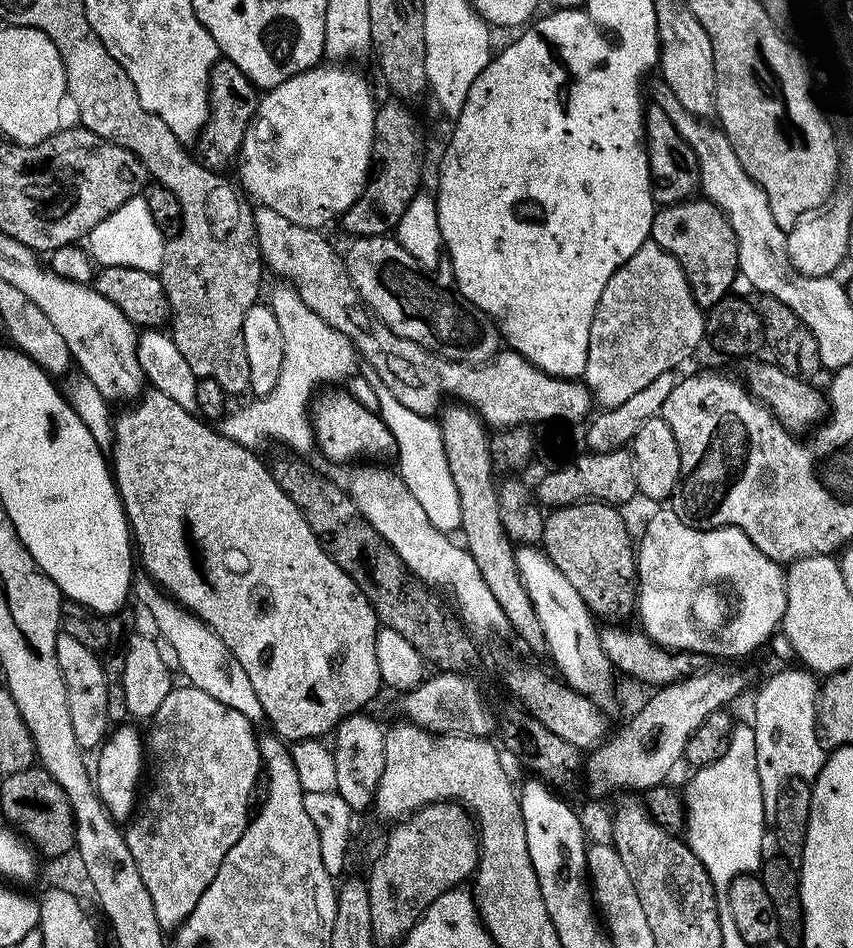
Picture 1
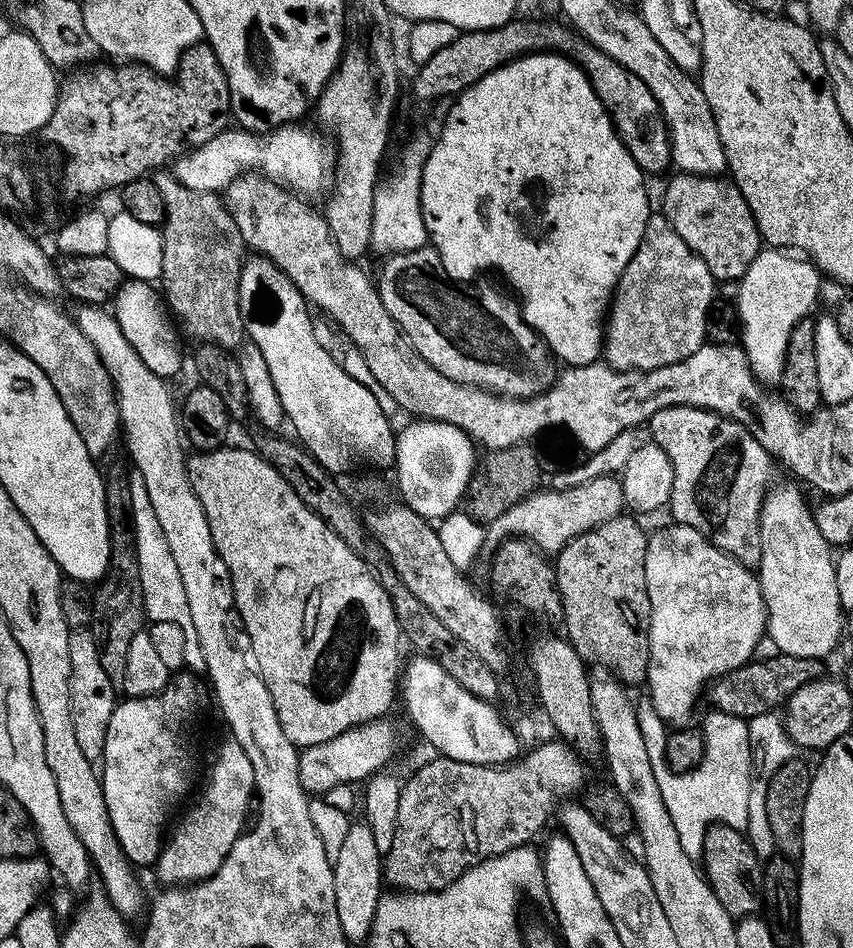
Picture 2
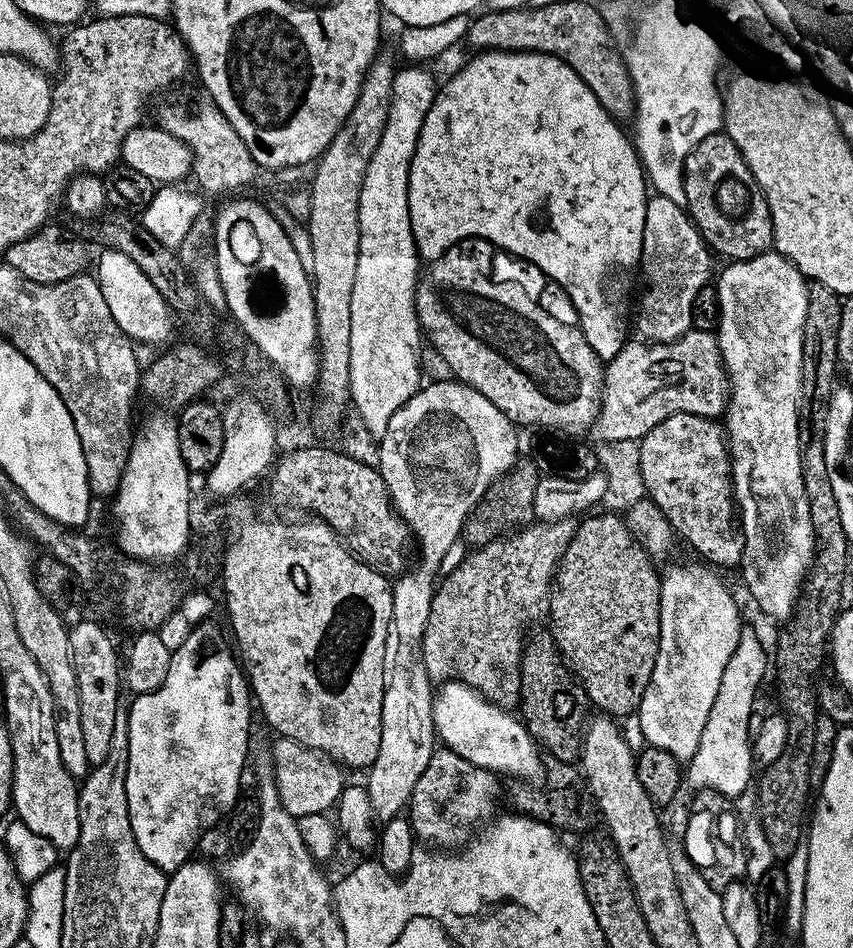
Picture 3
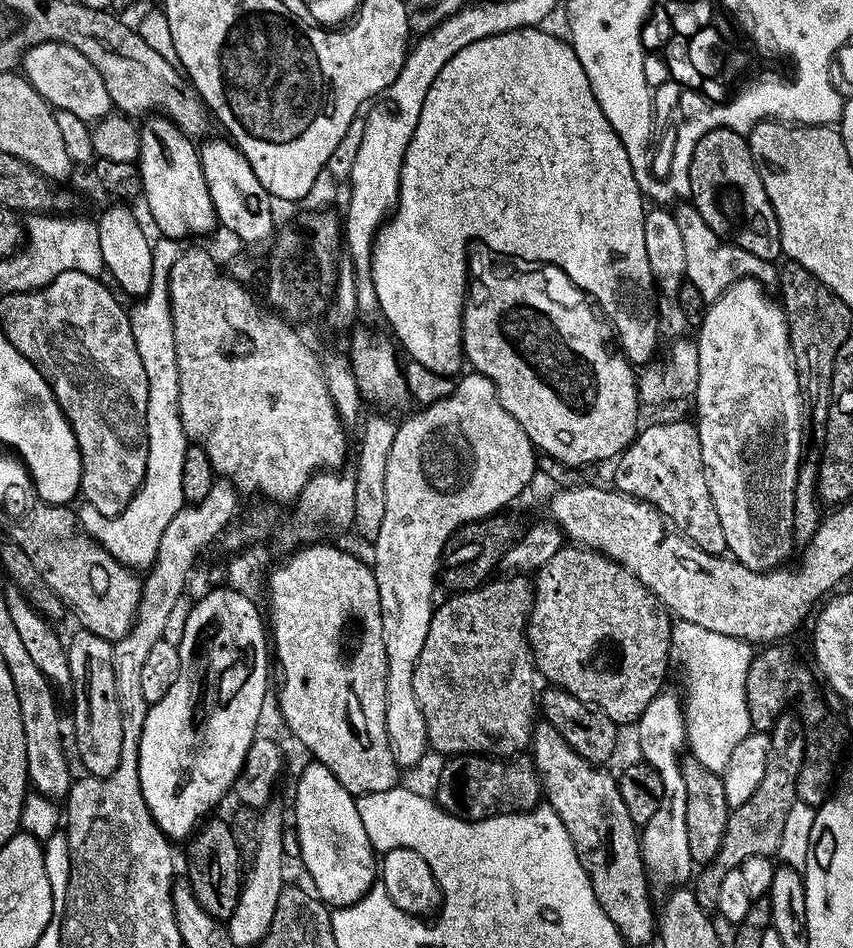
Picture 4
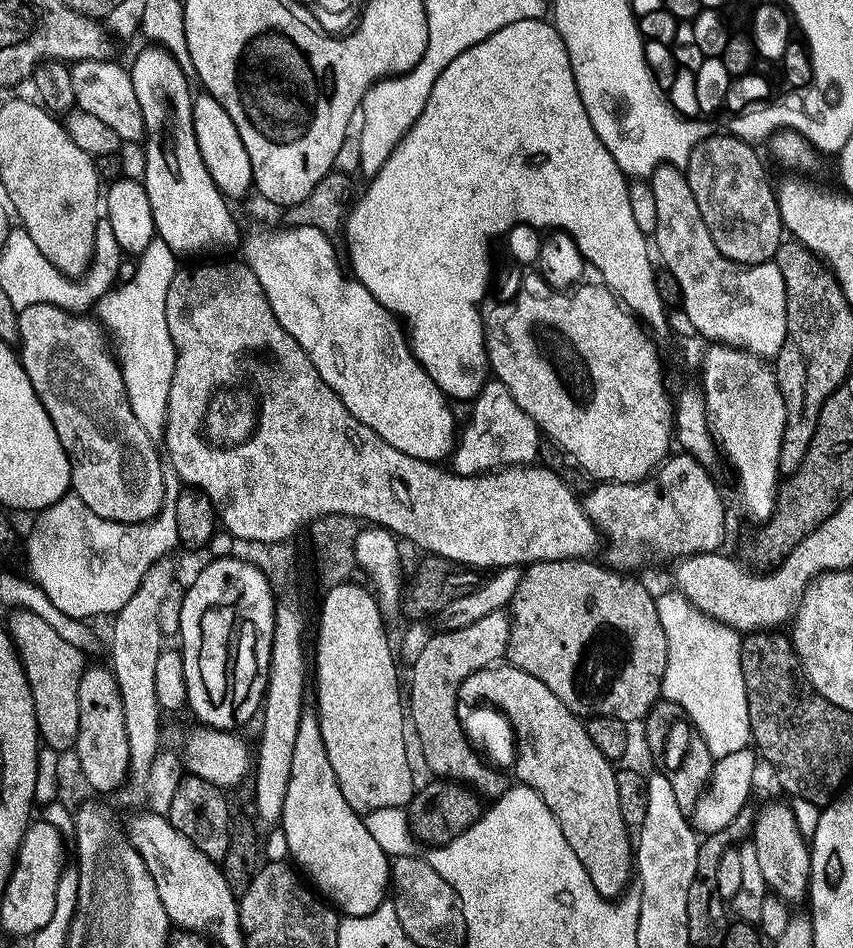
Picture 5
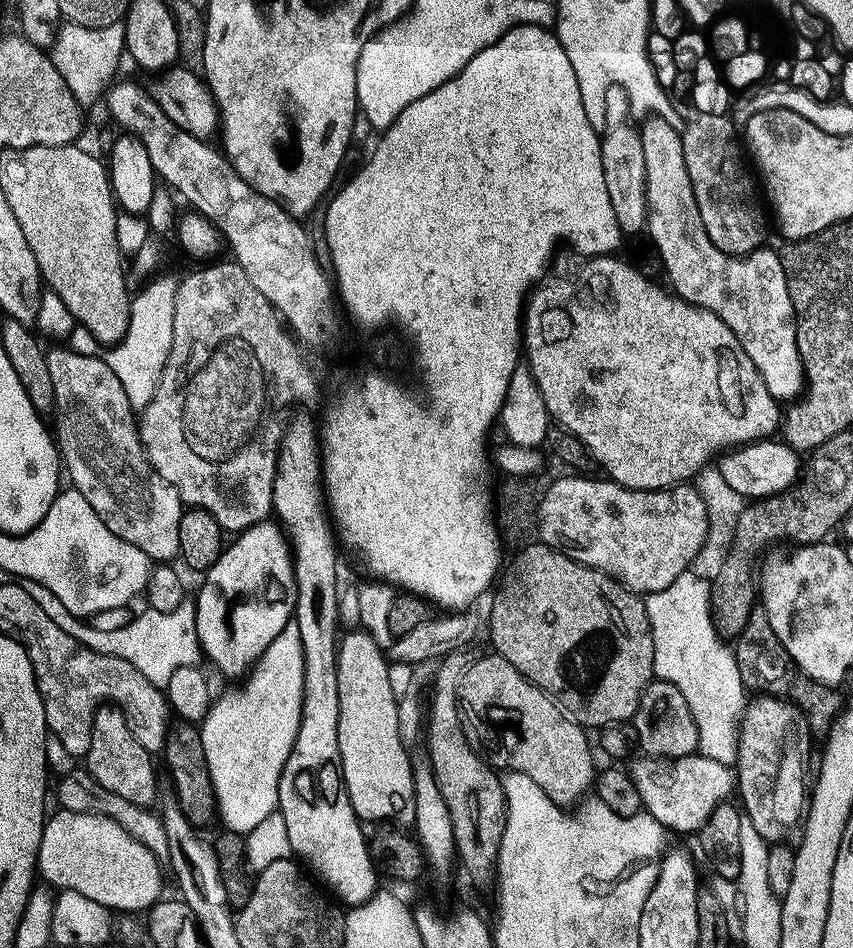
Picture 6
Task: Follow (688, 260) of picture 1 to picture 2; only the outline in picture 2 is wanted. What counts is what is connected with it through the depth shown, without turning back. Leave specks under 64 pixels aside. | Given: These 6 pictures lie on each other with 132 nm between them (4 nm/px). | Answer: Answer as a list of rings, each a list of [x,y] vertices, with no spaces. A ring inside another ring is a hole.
[[[681,171],[675,175],[664,188],[662,214],[678,238],[682,238],[682,242],[686,242],[686,246],[690,246],[690,250],[706,262],[710,274],[717,281],[739,281],[762,250],[760,231],[746,198],[728,178]]]

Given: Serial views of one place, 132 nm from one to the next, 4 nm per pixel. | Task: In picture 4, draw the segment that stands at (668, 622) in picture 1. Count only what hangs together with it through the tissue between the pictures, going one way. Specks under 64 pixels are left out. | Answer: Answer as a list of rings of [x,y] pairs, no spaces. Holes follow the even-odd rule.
[[[661,690],[634,725],[640,752],[644,755],[641,756],[643,763],[654,766],[662,778],[662,802],[654,818],[650,818],[639,833],[640,855],[655,883],[657,880],[660,884],[684,886],[694,872],[690,838],[686,834],[686,778],[682,778],[682,756],[676,753],[686,748],[686,721],[681,697],[668,691]]]

